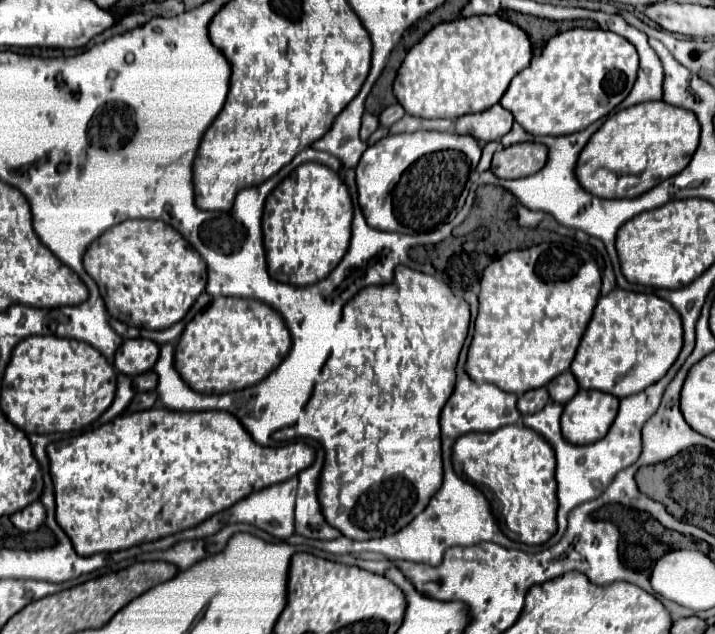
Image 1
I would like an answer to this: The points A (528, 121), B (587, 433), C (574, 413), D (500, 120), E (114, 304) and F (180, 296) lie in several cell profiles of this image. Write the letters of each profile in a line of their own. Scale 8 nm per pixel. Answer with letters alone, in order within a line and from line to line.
A
B C
D
E F

